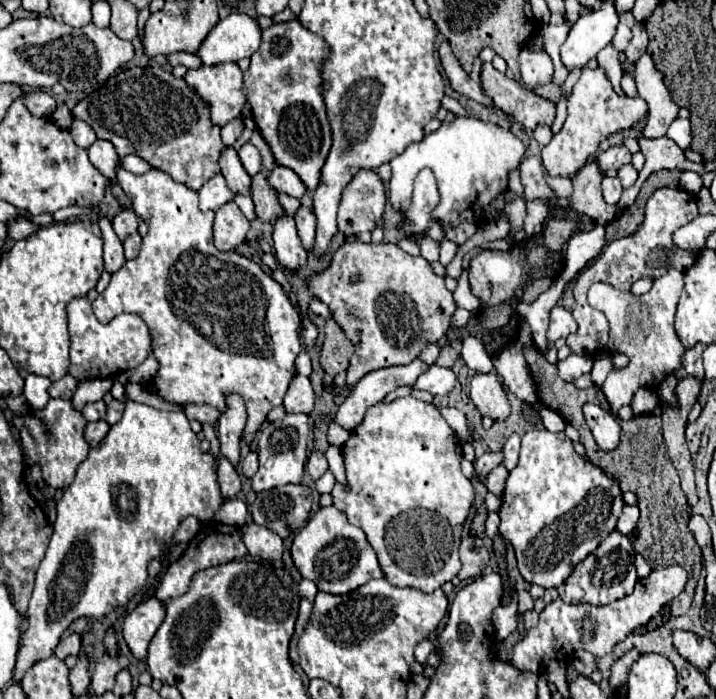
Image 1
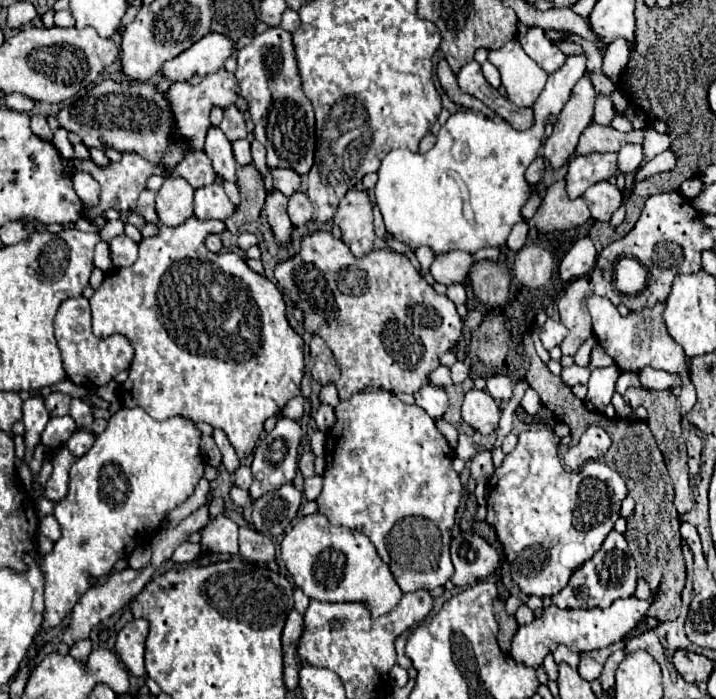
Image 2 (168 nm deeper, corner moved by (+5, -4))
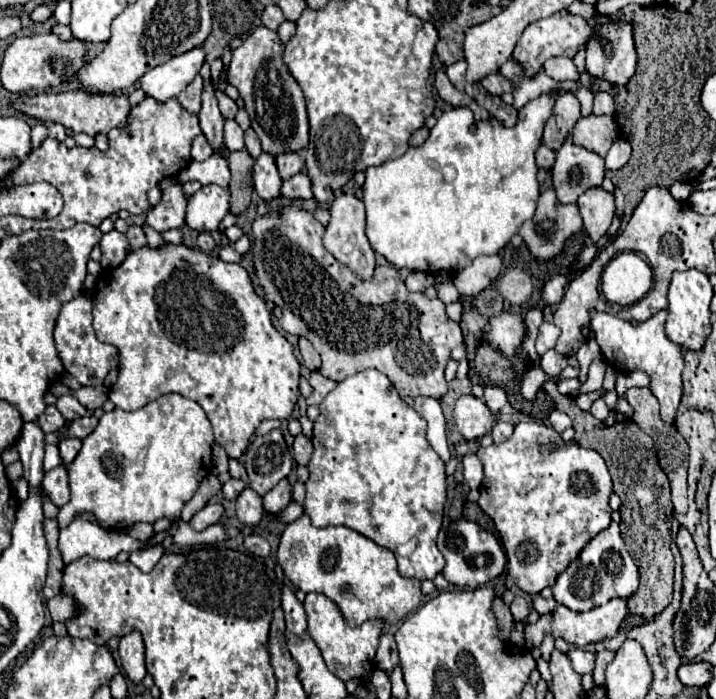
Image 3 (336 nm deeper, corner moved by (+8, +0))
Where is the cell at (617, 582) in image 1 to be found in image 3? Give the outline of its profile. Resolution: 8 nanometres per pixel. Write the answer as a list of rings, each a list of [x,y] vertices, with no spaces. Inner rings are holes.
[[[612,522],[606,530],[596,534],[580,552],[580,556],[556,578],[556,584],[552,586],[556,602],[564,604],[570,610],[576,612],[588,612],[594,606],[606,604],[612,598],[628,598],[638,588],[638,568],[632,562],[620,528],[616,522]]]

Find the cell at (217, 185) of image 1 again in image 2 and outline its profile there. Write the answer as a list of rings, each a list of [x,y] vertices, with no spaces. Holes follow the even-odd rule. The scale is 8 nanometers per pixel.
[[[219,180],[195,190],[195,214],[199,218],[215,218],[225,222],[233,212],[235,208],[229,202]]]

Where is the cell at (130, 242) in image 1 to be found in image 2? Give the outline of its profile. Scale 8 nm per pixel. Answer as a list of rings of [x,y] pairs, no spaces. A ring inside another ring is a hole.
[[[115,236],[115,238],[109,242],[109,248],[111,248],[113,264],[115,264],[117,268],[131,266],[131,264],[137,260],[137,242],[133,242],[133,240],[127,238],[127,236]]]

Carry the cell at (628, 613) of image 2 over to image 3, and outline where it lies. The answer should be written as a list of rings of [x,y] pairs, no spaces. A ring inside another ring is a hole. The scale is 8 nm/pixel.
[[[612,598],[606,606],[596,606],[592,608],[590,612],[572,612],[568,610],[566,606],[560,606],[552,616],[540,616],[540,620],[536,624],[528,624],[526,628],[526,638],[530,640],[532,646],[540,646],[542,638],[546,632],[552,632],[556,638],[564,638],[568,644],[574,644],[574,646],[586,646],[590,642],[600,642],[604,638],[612,638],[616,636],[624,616],[628,614],[628,608],[626,608],[626,602],[620,600],[620,598]]]

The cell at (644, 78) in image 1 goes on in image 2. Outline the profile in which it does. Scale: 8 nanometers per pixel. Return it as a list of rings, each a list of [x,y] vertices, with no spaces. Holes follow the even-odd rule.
[[[591,124],[579,140],[577,152],[579,154],[593,154],[593,152],[619,152],[621,146],[627,142],[641,144],[643,142],[643,130],[633,132],[615,132],[613,128]]]

